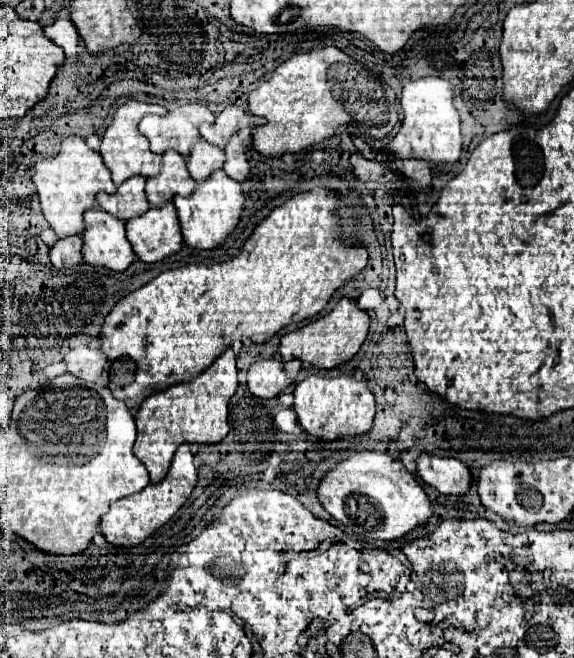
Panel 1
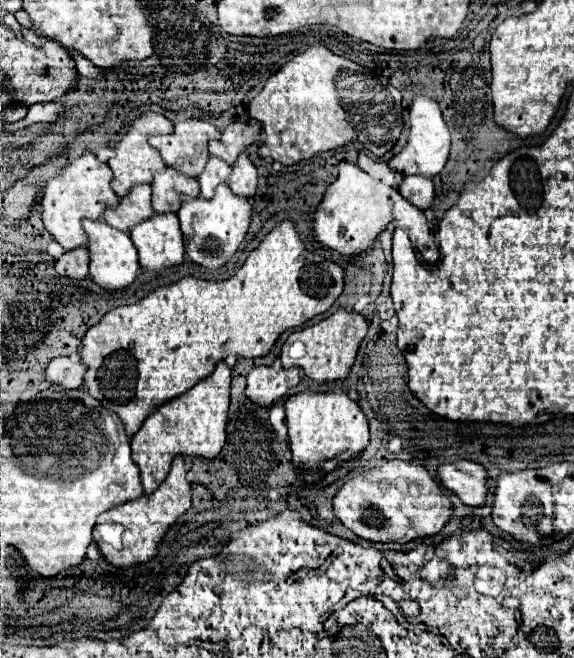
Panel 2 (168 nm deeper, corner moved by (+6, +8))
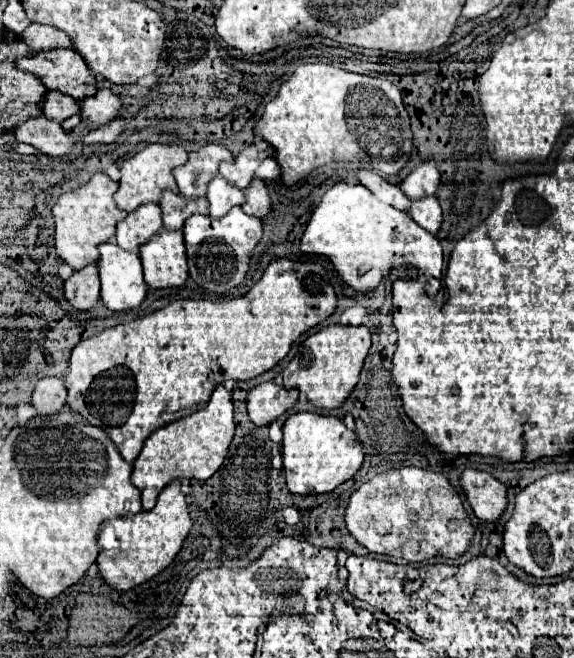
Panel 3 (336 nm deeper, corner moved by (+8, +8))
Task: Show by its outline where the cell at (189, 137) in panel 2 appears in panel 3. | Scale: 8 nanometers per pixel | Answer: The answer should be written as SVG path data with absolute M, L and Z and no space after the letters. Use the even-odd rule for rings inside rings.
M204 144L198 152L188 154L188 162L174 170L180 192L194 200L206 198L210 178L218 176L220 162L234 162L234 156L220 144Z

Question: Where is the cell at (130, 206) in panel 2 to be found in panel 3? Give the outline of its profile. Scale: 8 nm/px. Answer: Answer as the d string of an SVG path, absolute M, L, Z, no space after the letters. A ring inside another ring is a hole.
M144 204L140 206L136 212L130 212L120 224L118 224L118 230L116 230L116 244L128 252L134 252L138 254L140 252L140 246L146 244L154 234L158 234L162 230L162 210L158 204Z

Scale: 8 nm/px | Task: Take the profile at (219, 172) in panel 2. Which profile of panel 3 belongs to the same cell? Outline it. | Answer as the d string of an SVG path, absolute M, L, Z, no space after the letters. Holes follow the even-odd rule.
M216 176L208 186L208 202L210 202L210 216L222 218L228 214L230 208L242 206L244 192L232 184L228 184L222 176Z

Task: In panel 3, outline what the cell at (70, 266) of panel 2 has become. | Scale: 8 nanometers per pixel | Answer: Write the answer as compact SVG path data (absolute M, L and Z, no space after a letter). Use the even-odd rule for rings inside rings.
M86 266L84 270L74 272L74 276L64 282L64 296L78 312L92 310L100 298L98 268Z

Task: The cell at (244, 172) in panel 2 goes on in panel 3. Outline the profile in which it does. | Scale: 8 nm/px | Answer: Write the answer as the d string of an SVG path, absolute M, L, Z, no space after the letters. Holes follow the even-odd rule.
M256 178L252 180L252 184L248 186L248 196L246 196L246 204L242 206L242 210L248 216L256 216L256 218L266 218L270 214L270 196L268 196L268 188L266 184Z

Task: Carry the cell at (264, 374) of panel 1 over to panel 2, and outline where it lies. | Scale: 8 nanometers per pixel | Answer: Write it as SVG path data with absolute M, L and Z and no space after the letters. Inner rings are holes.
M254 366L246 376L246 396L260 404L270 406L276 400L284 398L292 386L300 380L300 368L282 368L272 366Z

